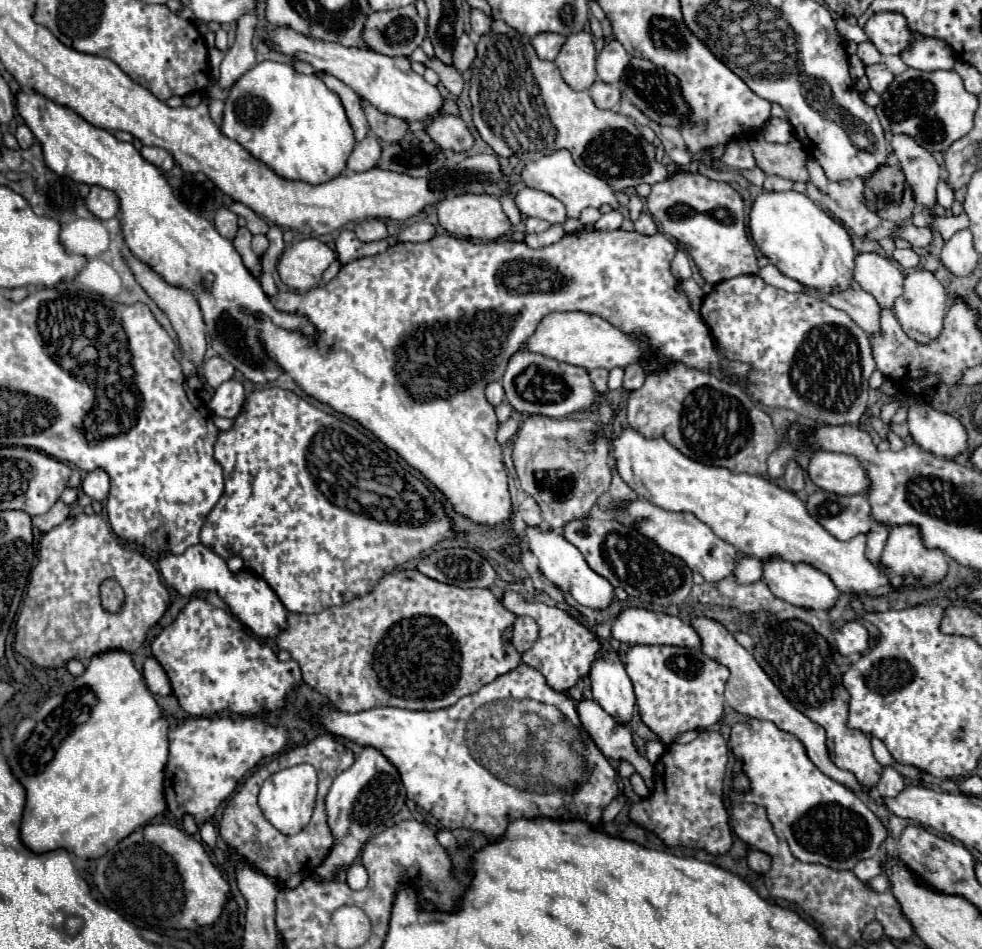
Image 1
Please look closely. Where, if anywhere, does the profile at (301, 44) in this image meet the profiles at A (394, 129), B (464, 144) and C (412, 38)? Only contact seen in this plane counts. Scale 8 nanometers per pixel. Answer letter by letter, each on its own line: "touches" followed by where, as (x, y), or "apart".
A: touches (382, 112)
B: touches (435, 116)
C: touches (389, 55)

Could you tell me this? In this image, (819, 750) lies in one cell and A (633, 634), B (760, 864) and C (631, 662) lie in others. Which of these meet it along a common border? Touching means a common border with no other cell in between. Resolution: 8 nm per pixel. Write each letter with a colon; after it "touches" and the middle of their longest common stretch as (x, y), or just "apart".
A: touches (696, 633)
B: apart
C: touches (721, 664)

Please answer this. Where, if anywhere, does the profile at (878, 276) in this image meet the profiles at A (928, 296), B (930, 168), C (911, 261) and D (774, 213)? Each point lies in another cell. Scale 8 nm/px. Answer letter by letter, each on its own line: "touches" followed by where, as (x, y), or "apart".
A: touches (902, 291)
B: apart
C: touches (897, 263)
D: touches (853, 269)

